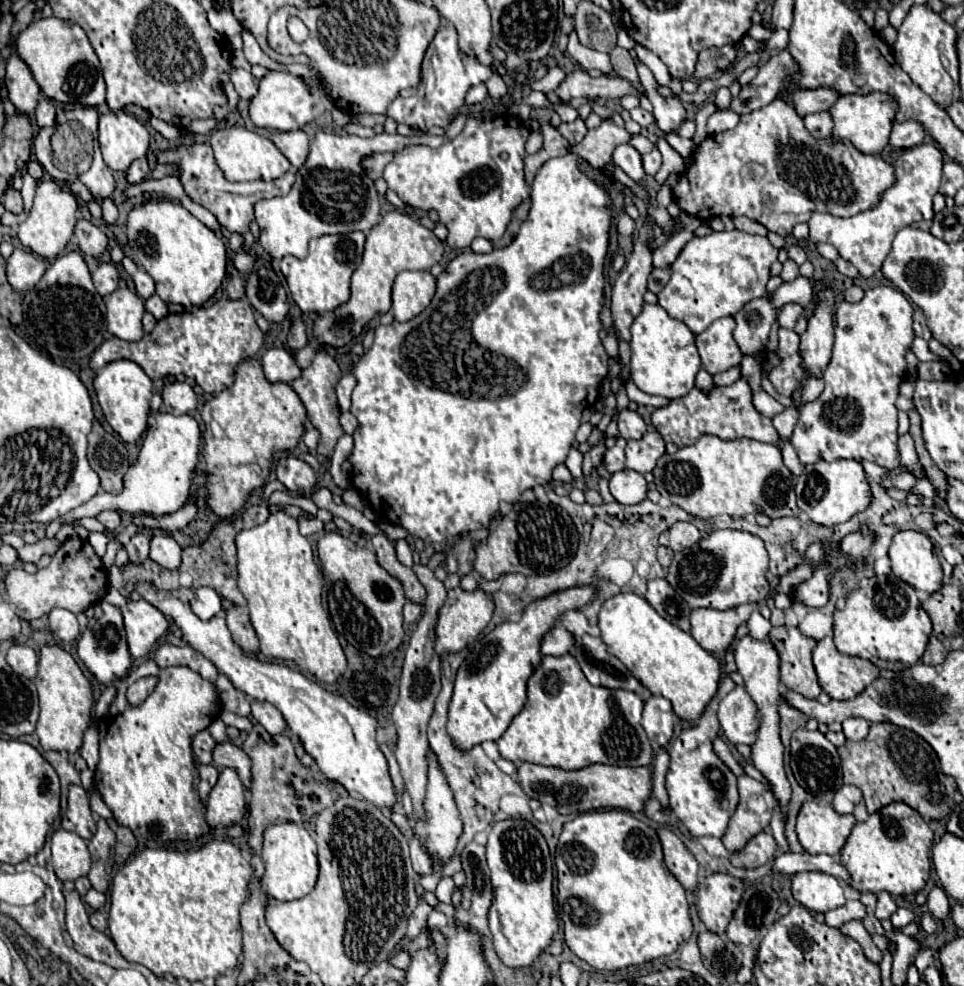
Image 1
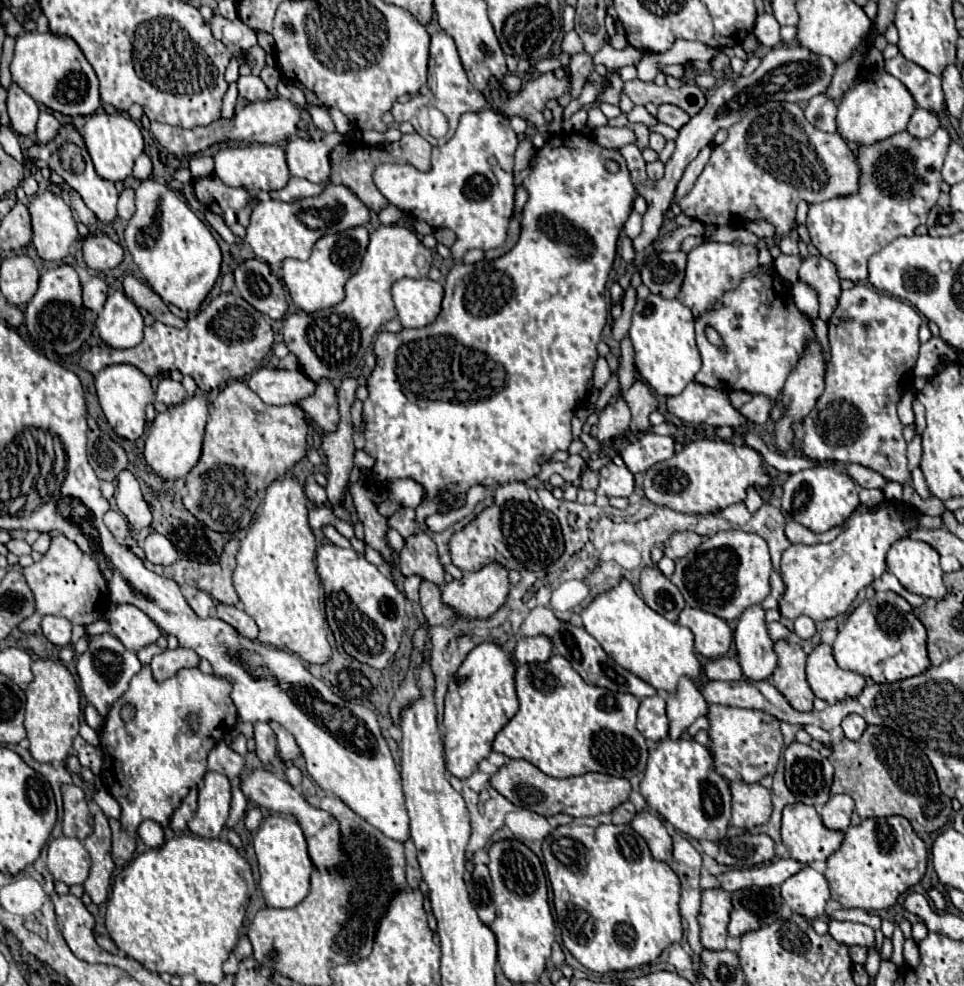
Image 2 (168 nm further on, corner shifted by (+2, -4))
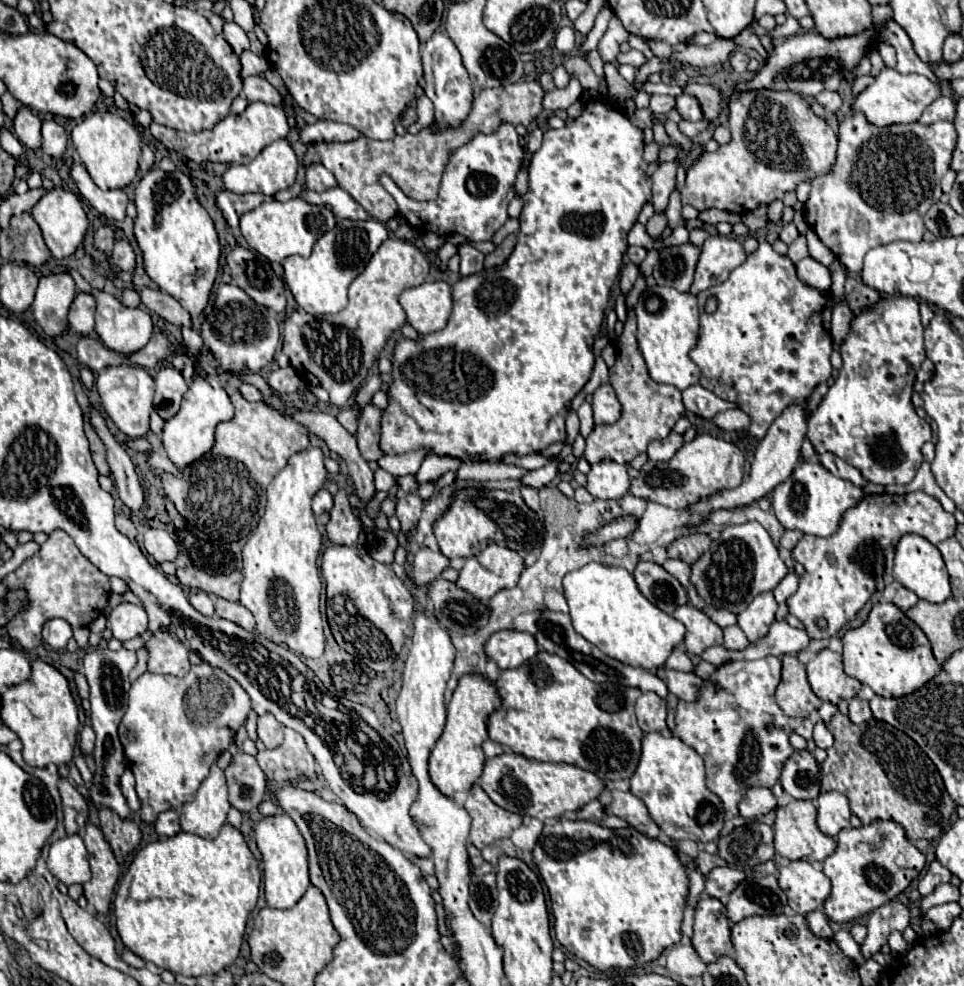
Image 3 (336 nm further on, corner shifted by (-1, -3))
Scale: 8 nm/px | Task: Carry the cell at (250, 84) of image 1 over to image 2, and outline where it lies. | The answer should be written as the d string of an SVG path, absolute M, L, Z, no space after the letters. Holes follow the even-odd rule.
M248 75L248 77L238 77L238 93L242 99L248 101L258 101L258 99L266 99L268 97L268 87L264 85L264 81L256 75Z

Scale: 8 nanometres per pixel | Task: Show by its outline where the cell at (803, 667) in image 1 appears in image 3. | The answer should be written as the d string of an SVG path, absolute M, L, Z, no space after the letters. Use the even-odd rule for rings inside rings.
M797 656L783 658L783 678L775 692L775 702L789 718L807 718L821 706L821 700L811 692L805 666Z

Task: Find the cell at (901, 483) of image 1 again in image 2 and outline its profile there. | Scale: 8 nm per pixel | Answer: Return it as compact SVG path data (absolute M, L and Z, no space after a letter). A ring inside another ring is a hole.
M850 465L850 477L860 485L860 487L866 487L866 489L884 489L890 481L886 477L882 477L880 473L868 469L868 467L862 467L862 465Z

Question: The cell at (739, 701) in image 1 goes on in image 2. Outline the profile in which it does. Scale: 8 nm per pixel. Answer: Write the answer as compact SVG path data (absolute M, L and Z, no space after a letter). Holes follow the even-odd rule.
M710 705L708 719L710 719L710 739L714 749L714 767L724 779L758 783L764 775L774 773L784 745L780 723L776 721L776 717L772 715L764 717L764 713L752 709Z

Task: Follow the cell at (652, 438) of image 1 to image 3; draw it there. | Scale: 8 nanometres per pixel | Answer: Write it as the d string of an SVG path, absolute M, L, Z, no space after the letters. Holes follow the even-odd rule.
M671 432L671 436L667 436L665 440L655 440L655 444L649 444L647 454L649 454L649 460L667 462L681 446L683 446L683 436L677 432Z

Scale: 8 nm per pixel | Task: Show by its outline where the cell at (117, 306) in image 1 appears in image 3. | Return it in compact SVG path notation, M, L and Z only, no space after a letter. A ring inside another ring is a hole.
M59 266L52 269L52 272L54 274L63 272L71 274L77 285L77 293L90 292L97 298L97 312L95 312L97 326L95 326L95 330L97 330L99 340L103 342L103 346L107 346L109 350L119 352L119 354L133 354L133 352L141 350L149 342L149 338L153 336L153 320L151 320L151 316L145 310L141 310L141 308L127 308L115 296L94 290L83 276L74 269Z

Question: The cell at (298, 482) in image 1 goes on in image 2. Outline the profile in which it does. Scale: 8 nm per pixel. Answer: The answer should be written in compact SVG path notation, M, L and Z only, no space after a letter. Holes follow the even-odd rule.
M308 481L308 483L304 485L304 493L306 493L308 501L314 503L314 505L324 505L324 503L326 503L326 491L324 491L324 487L320 487L316 481Z

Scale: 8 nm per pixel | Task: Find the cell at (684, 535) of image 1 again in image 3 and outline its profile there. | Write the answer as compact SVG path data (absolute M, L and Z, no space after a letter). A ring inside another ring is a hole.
M691 532L687 536L677 538L669 548L669 558L681 558L687 564L693 564L699 560L699 556L711 546L711 538L701 532Z

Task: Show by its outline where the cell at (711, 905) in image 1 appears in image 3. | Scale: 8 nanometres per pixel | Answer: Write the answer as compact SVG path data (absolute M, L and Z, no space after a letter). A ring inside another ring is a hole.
M703 898L695 906L691 944L705 964L715 962L719 956L733 956L727 910L719 900Z

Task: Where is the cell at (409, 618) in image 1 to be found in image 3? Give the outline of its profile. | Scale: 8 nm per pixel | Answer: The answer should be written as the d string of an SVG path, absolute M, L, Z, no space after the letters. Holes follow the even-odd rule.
M421 546L413 558L413 572L411 578L415 584L431 584L443 572L449 560L441 552L433 552L427 546Z

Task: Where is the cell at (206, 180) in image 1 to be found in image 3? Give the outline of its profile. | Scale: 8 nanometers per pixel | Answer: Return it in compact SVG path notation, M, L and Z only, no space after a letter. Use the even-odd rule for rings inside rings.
M331 188L321 194L311 192L311 190L303 190L301 198L307 200L309 204L331 210L337 218L349 218L349 220L367 220L369 218L369 214L363 210L363 206L357 204L353 200L353 196L347 194L343 188Z

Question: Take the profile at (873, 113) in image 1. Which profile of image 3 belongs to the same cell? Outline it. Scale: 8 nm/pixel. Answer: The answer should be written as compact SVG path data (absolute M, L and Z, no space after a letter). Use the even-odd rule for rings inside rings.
M883 68L877 80L853 100L853 110L861 110L867 116L867 120L879 126L907 124L907 122L917 122L923 110L939 96L941 96L941 86L931 82L929 78L919 74L899 74L893 68Z

